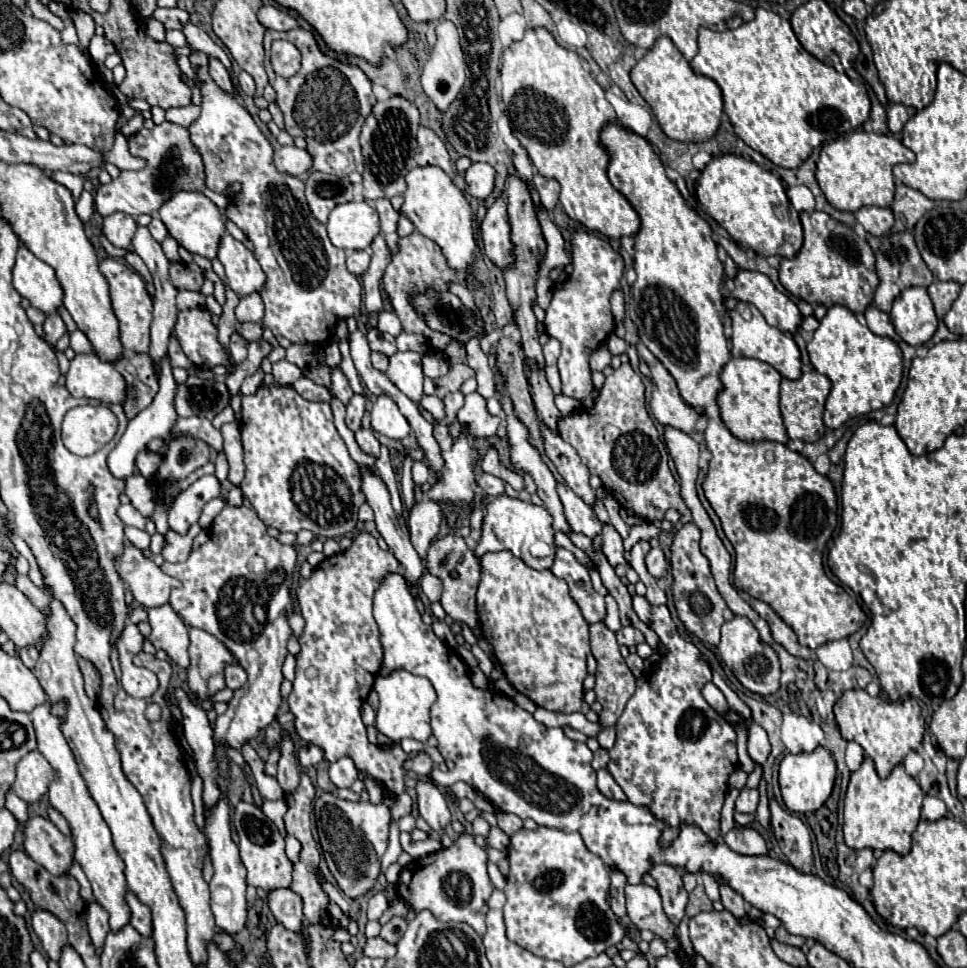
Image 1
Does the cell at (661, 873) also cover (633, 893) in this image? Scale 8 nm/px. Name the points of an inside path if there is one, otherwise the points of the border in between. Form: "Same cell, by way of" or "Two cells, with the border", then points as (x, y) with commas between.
Two cells, with the border (656, 887), (662, 899), (663, 911), (665, 912), (665, 915), (670, 919), (670, 922), (676, 928)

